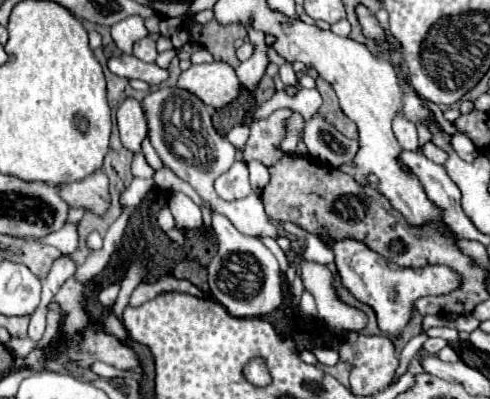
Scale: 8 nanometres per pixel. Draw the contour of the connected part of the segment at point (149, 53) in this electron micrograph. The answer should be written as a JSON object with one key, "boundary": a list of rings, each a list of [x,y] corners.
{"boundary":[[[144,37],[144,39],[140,39],[140,41],[136,41],[134,43],[134,51],[132,51],[138,59],[142,59],[142,61],[146,61],[146,63],[152,63],[154,59],[156,59],[156,43],[154,43],[154,39],[150,39],[150,37]]]}

